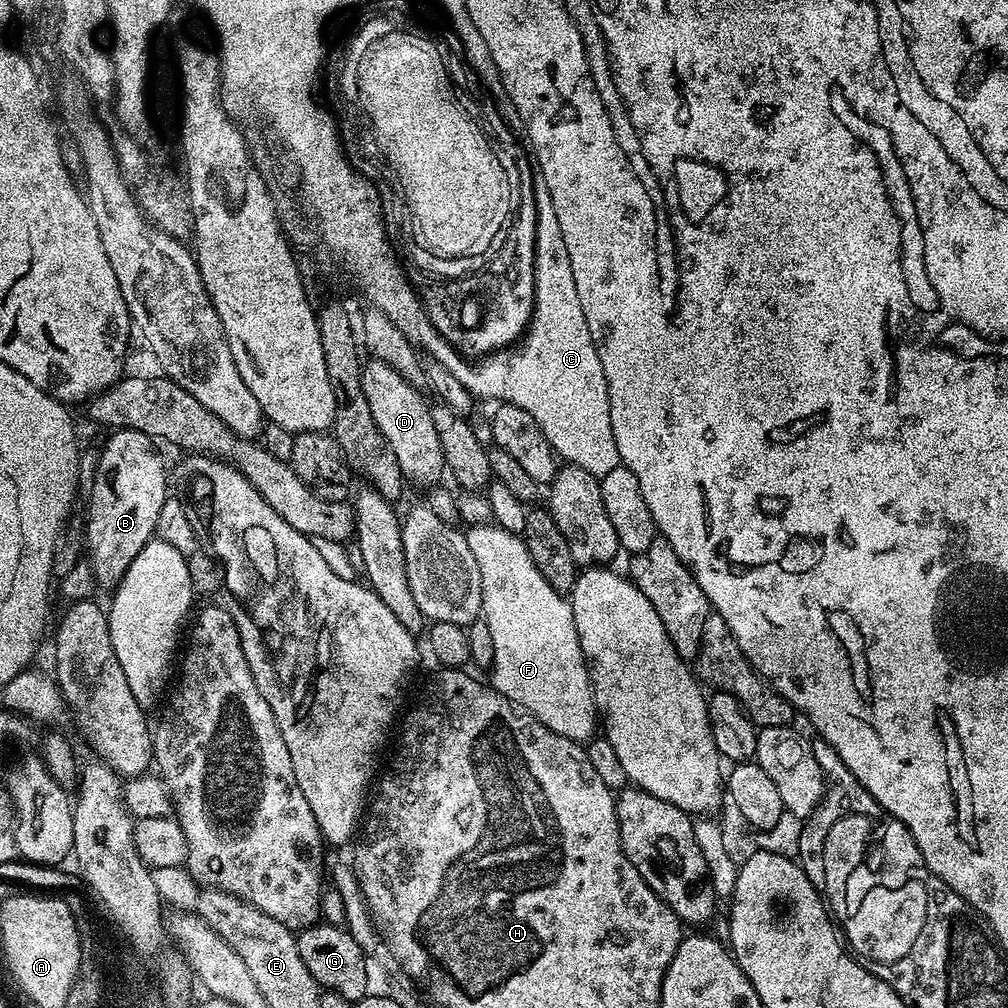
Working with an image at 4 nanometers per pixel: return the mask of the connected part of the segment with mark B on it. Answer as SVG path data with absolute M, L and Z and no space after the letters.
M122 428L111 433L112 437L104 444L100 452L100 461L96 464L96 481L92 484L92 497L88 500L88 556L87 563L94 570L97 585L115 586L130 570L130 562L138 558L149 540L157 535L160 527L160 512L164 503L170 499L168 492L168 472L164 469L164 460L156 453L157 445L145 432L136 432L133 428Z

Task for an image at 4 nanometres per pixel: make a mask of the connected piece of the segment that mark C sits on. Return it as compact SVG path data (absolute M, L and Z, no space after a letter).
M528 158L524 160L527 169L532 173L532 181L534 182L534 202L536 203L536 297L534 298L534 306L532 307L532 320L522 339L515 346L509 347L507 350L497 350L481 359L479 362L473 362L471 359L465 358L444 339L443 336L432 327L430 318L424 312L424 305L418 299L418 292L415 287L408 285L408 280L404 276L400 276L400 256L397 249L393 247L390 254L378 252L376 258L372 260L372 264L376 264L376 272L384 272L384 292L382 294L370 294L367 299L370 301L371 307L381 308L388 315L390 322L394 322L394 326L398 326L398 330L402 330L409 336L415 334L428 334L428 342L426 344L427 353L433 355L436 359L442 361L450 370L450 374L454 374L454 378L458 378L458 382L462 382L462 386L466 386L466 390L470 390L470 394L477 400L492 400L496 404L513 404L521 410L526 410L526 414L530 414L530 418L534 418L534 422L538 422L538 426L542 430L542 434L546 434L546 442L550 442L550 446L556 452L557 457L564 464L573 464L574 466L582 466L582 470L586 470L586 474L594 474L602 477L610 474L610 470L621 467L620 455L618 454L618 446L614 442L614 430L610 426L610 394L606 386L606 374L602 374L602 362L598 362L598 350L594 346L594 338L590 338L590 326L586 326L586 314L582 314L582 298L578 298L578 286L574 286L574 270L570 270L570 253L566 251L566 241L562 238L562 230L558 226L558 214L554 214L554 202L550 202L550 190L546 190L546 177L537 170L535 159Z

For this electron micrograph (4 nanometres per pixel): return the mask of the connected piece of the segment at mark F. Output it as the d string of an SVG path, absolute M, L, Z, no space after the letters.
M472 526L466 535L470 550L474 550L474 562L478 562L478 574L482 574L482 617L490 626L494 640L491 687L510 698L512 703L520 705L535 720L542 721L554 730L554 734L562 734L577 742L593 739L598 732L596 699L592 693L592 680L588 677L588 663L584 661L584 651L578 642L571 599L554 590L554 586L538 574L534 558L530 558L523 539L517 533L499 526Z

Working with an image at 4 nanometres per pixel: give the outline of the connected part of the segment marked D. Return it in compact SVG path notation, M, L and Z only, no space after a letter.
M375 358L369 359L363 365L364 373L362 374L362 390L366 390L366 402L370 402L370 414L374 414L374 422L378 422L378 430L382 430L382 438L386 438L386 442L390 442L390 450L394 450L394 458L398 458L398 466L402 470L402 474L412 483L412 480L416 484L426 484L425 486L439 485L442 478L440 475L445 475L446 465L444 462L444 451L442 450L442 442L438 438L438 430L434 430L434 418L432 417L432 408L430 404L427 404L423 400L421 389L416 388L410 382L406 382L406 378L402 374L398 374L398 370L394 370L384 360L378 360Z

